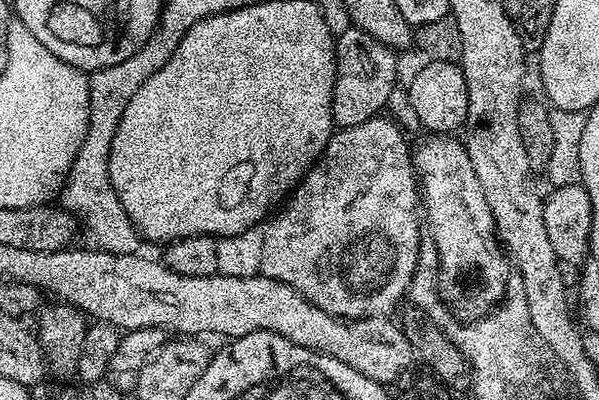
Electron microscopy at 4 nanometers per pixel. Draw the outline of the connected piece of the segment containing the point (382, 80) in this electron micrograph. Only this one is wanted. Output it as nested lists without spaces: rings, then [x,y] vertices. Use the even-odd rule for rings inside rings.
[[[350,26],[335,41],[335,85],[331,118],[336,129],[357,126],[369,118],[380,115],[389,102],[389,94],[397,86],[395,80],[395,56],[373,34]]]

